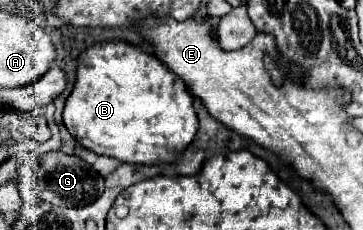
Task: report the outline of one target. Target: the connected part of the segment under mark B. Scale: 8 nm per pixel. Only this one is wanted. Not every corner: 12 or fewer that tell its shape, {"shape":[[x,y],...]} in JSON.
{"shape":[[125,40],[79,54],[63,124],[127,164],[175,162],[193,96]]}

